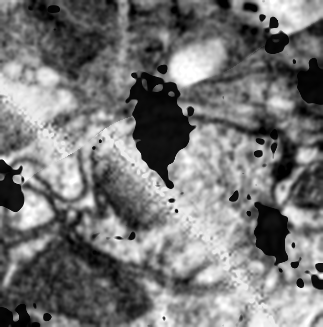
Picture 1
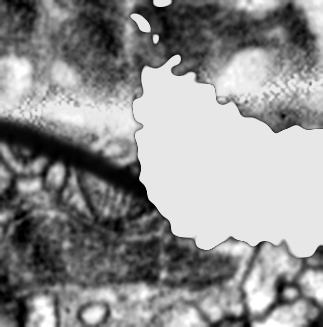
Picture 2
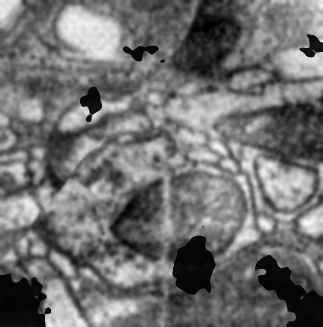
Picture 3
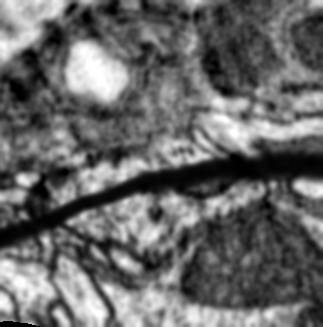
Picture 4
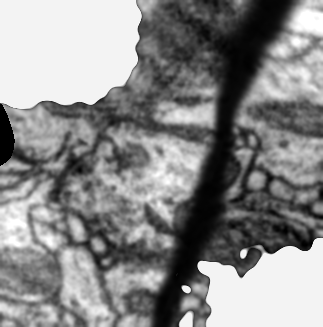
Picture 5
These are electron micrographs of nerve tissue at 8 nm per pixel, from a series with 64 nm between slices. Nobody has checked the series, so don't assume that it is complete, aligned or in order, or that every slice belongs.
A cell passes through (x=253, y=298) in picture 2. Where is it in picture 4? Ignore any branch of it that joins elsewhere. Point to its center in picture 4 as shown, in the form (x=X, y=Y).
(x=85, y=302)

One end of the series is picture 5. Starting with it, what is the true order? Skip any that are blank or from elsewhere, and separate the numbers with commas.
5, 2, 3, 4, 1

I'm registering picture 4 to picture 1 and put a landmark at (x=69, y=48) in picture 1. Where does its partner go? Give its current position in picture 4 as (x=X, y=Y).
(x=231, y=75)

